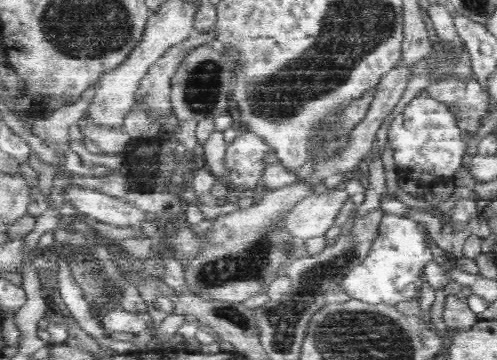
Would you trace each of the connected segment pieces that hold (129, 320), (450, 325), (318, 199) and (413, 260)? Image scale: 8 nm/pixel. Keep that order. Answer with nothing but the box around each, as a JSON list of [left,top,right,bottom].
[[100,308,150,336],[444,292,480,332],[278,186,348,238],[340,213,434,305]]

